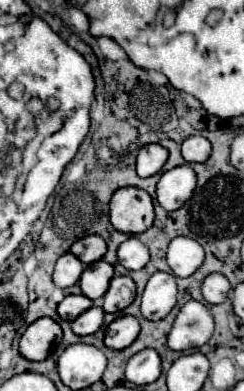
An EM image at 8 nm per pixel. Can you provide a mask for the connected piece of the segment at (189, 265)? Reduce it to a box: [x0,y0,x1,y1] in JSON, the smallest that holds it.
[167,236,205,278]

